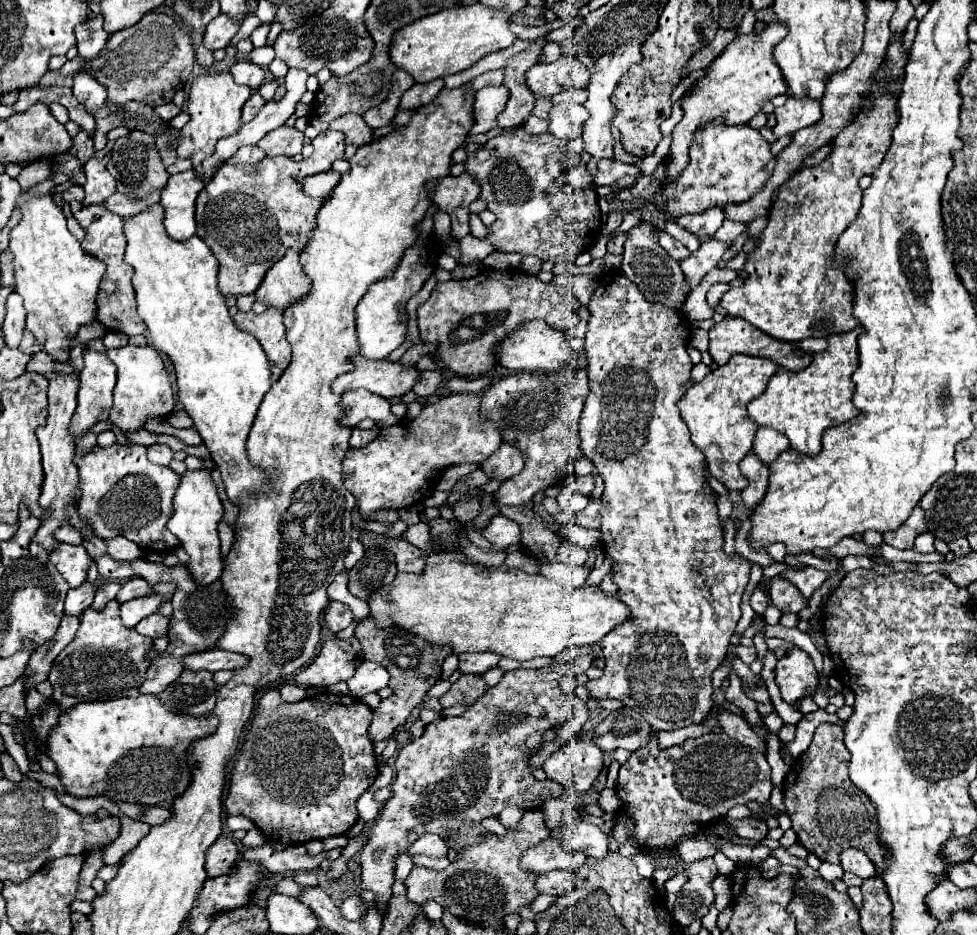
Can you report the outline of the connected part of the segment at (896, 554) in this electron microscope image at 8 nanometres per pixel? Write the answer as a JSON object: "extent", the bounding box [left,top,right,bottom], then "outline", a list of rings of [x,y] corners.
{"extent":[882,544,944,562],"outline":[[[882,544],[882,558],[888,562],[942,562],[944,558],[936,552],[920,554],[916,550],[896,550],[888,544]]]}

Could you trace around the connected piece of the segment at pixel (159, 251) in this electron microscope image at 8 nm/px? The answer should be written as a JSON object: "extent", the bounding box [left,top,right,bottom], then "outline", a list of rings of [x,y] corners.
{"extent":[124,204,270,506],"outline":[[[152,204],[140,214],[132,216],[124,224],[124,234],[128,240],[126,248],[126,262],[134,268],[134,290],[136,290],[136,302],[138,302],[138,316],[144,320],[148,328],[148,340],[150,344],[168,354],[174,362],[176,376],[178,376],[178,398],[184,406],[184,410],[192,416],[194,428],[200,432],[204,444],[208,446],[212,460],[216,462],[216,468],[222,474],[226,494],[232,502],[240,506],[240,494],[244,490],[248,492],[268,492],[268,478],[264,472],[250,464],[246,454],[246,438],[252,428],[252,422],[256,418],[258,406],[264,398],[264,394],[270,390],[270,366],[268,358],[260,346],[260,342],[234,326],[228,308],[224,304],[224,296],[218,290],[218,262],[214,254],[208,250],[208,246],[198,238],[192,236],[184,242],[172,240],[162,224],[164,206]]]}

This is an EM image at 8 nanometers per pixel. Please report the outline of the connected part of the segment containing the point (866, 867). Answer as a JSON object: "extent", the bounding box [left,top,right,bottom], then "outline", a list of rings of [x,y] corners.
{"extent":[840,848,876,878],"outline":[[[848,848],[848,850],[844,850],[840,854],[840,866],[842,866],[844,872],[852,872],[852,874],[856,874],[860,878],[876,876],[872,860],[864,852],[860,852],[856,848]]]}

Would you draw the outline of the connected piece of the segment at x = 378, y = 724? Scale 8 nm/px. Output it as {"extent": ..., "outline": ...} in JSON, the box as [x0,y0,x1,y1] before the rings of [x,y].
{"extent":[356,618,452,742],"outline":[[[364,618],[358,624],[356,638],[362,644],[364,658],[382,664],[388,670],[388,674],[390,674],[388,686],[392,688],[392,696],[382,700],[380,706],[374,710],[374,718],[372,718],[372,724],[370,724],[370,730],[368,730],[370,738],[376,742],[376,740],[384,740],[384,738],[392,736],[396,726],[404,724],[408,720],[410,712],[418,704],[424,702],[426,692],[440,680],[442,662],[452,650],[448,646],[444,646],[444,648],[432,646],[432,644],[424,642],[422,638],[416,638],[414,634],[408,634],[406,630],[400,630],[400,628],[376,630],[374,622],[370,618]]]}

